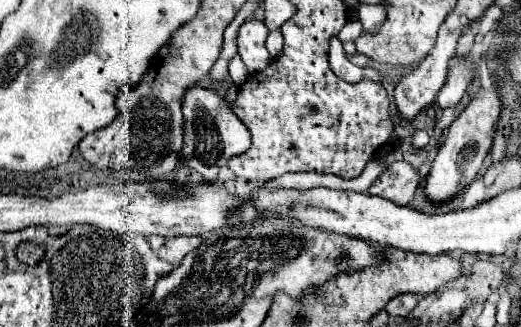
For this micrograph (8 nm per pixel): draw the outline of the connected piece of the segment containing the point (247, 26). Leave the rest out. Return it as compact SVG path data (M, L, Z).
M257 19L245 21L239 29L239 35L237 35L239 57L243 59L249 73L263 71L263 67L267 67L267 63L271 61L271 55L265 47L267 35L269 35L269 29L265 27L263 21L257 21Z

